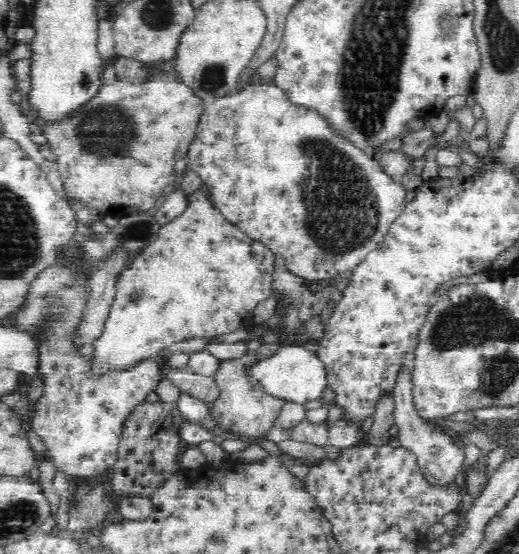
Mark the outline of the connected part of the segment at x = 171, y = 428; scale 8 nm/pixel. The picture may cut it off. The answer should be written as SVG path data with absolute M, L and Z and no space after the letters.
M162 400L141 402L123 427L123 434L118 442L118 457L113 467L110 489L114 498L120 499L129 495L149 497L160 482L179 470L176 460L183 448L176 432L182 422L183 417L177 403Z

